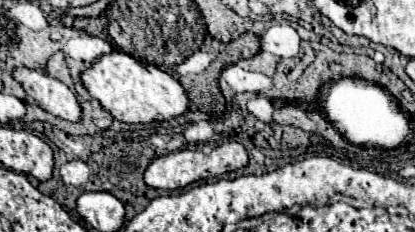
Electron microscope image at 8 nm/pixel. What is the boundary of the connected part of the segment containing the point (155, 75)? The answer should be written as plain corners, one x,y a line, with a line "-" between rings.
120,50
104,54
98,62
86,68
80,74
80,78
88,94
96,98
102,104
102,108
106,108
120,122
168,120
188,110
188,98
178,80
162,72
158,66
142,64
134,56

